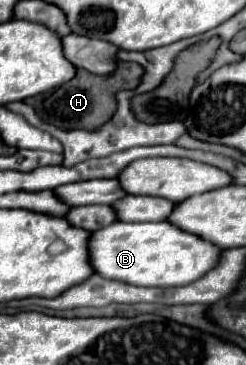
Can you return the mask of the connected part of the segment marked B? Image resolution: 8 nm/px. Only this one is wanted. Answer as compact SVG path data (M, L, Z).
M115 222L89 236L89 264L107 280L133 286L181 286L201 278L219 260L219 248L167 222Z

